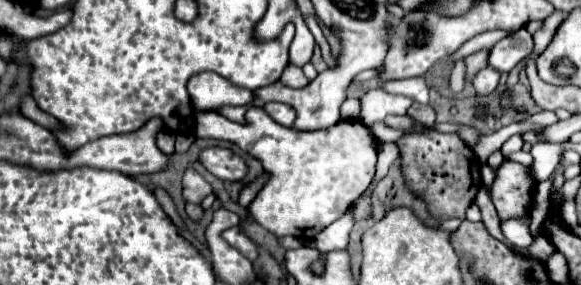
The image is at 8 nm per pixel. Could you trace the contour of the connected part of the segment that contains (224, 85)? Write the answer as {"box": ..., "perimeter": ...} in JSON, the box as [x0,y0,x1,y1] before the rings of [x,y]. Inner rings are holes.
{"box":[187,72,251,110],"perimeter":[[[203,72],[193,76],[187,82],[187,90],[189,90],[191,102],[199,110],[215,110],[225,104],[239,106],[239,104],[251,102],[249,90],[237,88],[229,80],[219,78],[219,74],[213,74],[213,72]]]}

